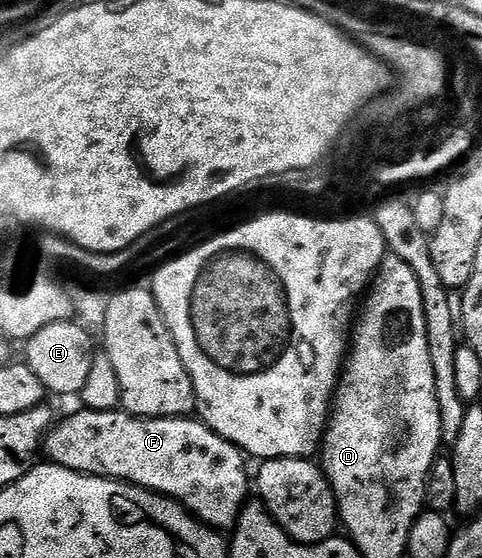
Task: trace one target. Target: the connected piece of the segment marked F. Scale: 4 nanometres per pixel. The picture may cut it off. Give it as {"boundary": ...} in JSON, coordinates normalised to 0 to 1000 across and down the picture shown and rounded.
{"boundary":[[[168,731],[166,740],[149,740],[143,747],[133,747],[114,756],[108,767],[91,780],[87,812],[106,832],[127,833],[156,848],[178,848],[185,855],[220,855],[226,862],[263,862],[270,869],[282,869],[288,876],[309,876],[315,884],[334,884],[336,889],[367,898],[382,907],[400,927],[419,941],[432,943],[434,948],[450,952],[473,952],[488,943],[490,932],[498,928],[498,918],[506,912],[519,885],[519,848],[506,835],[510,828],[508,814],[492,797],[481,797],[469,787],[452,781],[432,762],[413,751],[398,747],[276,747],[274,742],[251,737],[249,733],[230,733],[228,737],[195,737],[193,733]]]}

